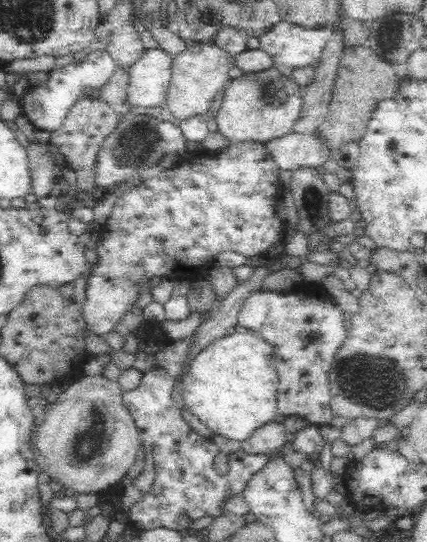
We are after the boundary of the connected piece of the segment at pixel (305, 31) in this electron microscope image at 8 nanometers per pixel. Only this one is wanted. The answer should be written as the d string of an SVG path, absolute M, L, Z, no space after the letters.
M281 20L259 36L259 48L272 55L276 67L300 69L320 60L332 34L331 26L312 28Z

